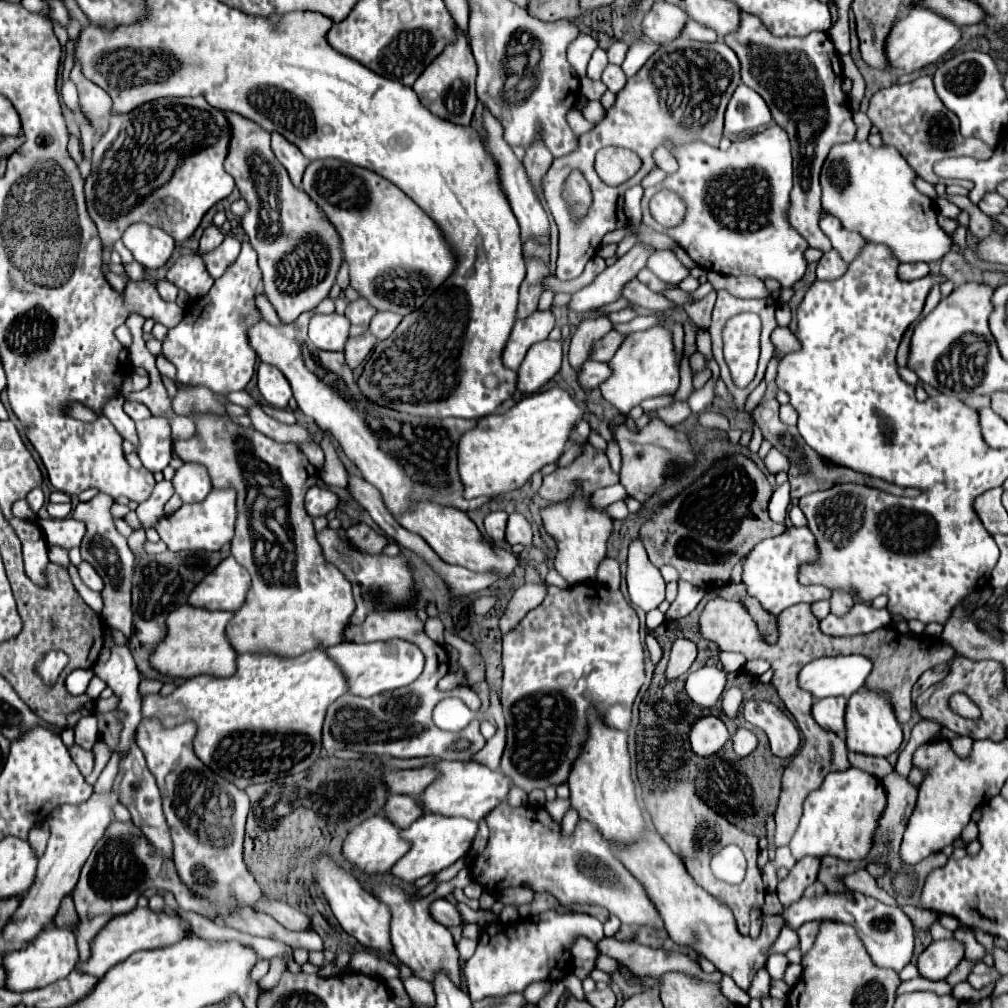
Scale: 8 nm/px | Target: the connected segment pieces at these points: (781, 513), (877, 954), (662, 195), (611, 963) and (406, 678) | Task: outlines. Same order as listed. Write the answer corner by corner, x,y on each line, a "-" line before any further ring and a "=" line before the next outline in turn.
782,484
780,488
774,490
772,498
770,498
770,518
776,522
784,522
786,520
786,510
790,504
790,488
788,484
=
860,892
824,894
818,898
802,897
788,908
781,905
776,893
767,893
762,913
764,916
770,916
770,914
782,916
784,924
792,930
796,930
798,926
802,926
804,922
810,922
810,920
834,918
838,922
846,922
858,932
858,938
862,940
862,944
864,944
866,952
870,954
870,958
874,960
874,964
878,964
880,968
890,968
894,972
900,972
906,964
910,964
910,958
914,952
914,928
912,928
910,918
904,914
904,910
900,906
888,906
876,898
866,898
=
660,190
652,200
650,200
650,210
654,214
654,218
664,224
664,226
676,226
682,222
684,218
684,204
682,200
670,192
670,190
=
600,954
600,956
598,956
596,966
598,966
600,970
604,970
604,972
612,972
612,974
620,974
620,972
622,972
622,964
620,964
618,960
606,956
606,954
=
392,638
386,642
370,642
370,644
340,642
328,648
326,654
342,668
346,684
350,684
350,694
358,694
364,698
408,686
420,676
424,668
424,656
420,654
420,648
402,638

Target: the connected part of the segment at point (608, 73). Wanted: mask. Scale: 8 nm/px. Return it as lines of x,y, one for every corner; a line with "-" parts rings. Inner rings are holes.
608,64
608,68
606,68
604,74
602,74
602,82
608,86
610,92
616,94
616,92
620,92
620,90
624,88
624,84
626,84
626,76
624,76
624,72
622,72
620,66

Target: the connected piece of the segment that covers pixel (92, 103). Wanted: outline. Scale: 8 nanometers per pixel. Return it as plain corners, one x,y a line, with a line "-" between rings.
78,68
72,70
70,80
78,88
78,106
80,106
82,114
92,122
94,128
102,128
104,130
106,120
112,114
110,96
100,86
96,86
90,80
86,80

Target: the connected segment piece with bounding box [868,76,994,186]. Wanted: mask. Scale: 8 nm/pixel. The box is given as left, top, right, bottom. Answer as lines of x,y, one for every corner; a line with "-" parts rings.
920,76
908,84
896,84
876,92
870,100
868,118
880,130
882,146
896,148
904,156
904,160
910,164
910,168
914,168
914,172
922,176
926,182
930,182
932,186
940,182
948,184
932,172
932,166
936,160
950,158
950,156
972,156
978,160
988,160
994,154
994,148
986,148
982,140
964,138
960,134
958,118
938,98
932,84
932,76

